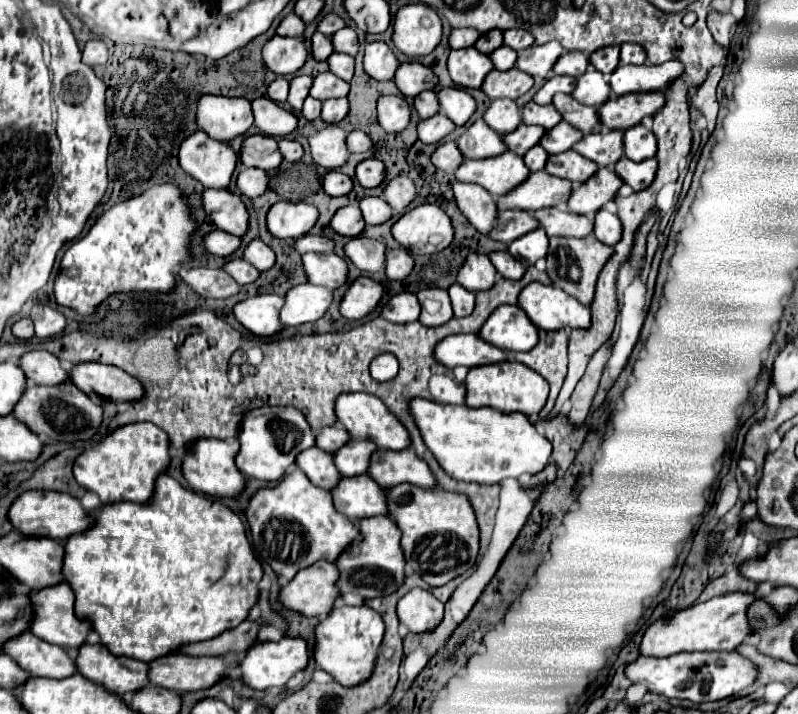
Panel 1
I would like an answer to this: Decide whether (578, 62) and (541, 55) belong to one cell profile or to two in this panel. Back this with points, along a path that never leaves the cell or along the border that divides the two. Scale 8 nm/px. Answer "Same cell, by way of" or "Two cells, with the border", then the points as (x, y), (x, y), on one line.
Two cells, with the border (553, 74), (553, 66), (555, 65), (555, 62), (557, 62), (558, 57), (561, 56), (561, 54), (564, 51)

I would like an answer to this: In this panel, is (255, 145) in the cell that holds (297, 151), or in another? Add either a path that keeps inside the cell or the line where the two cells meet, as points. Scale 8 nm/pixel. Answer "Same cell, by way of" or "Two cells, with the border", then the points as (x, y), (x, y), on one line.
Two cells, with the border (278, 138), (278, 149), (281, 153), (281, 156), (283, 157), (284, 162)

